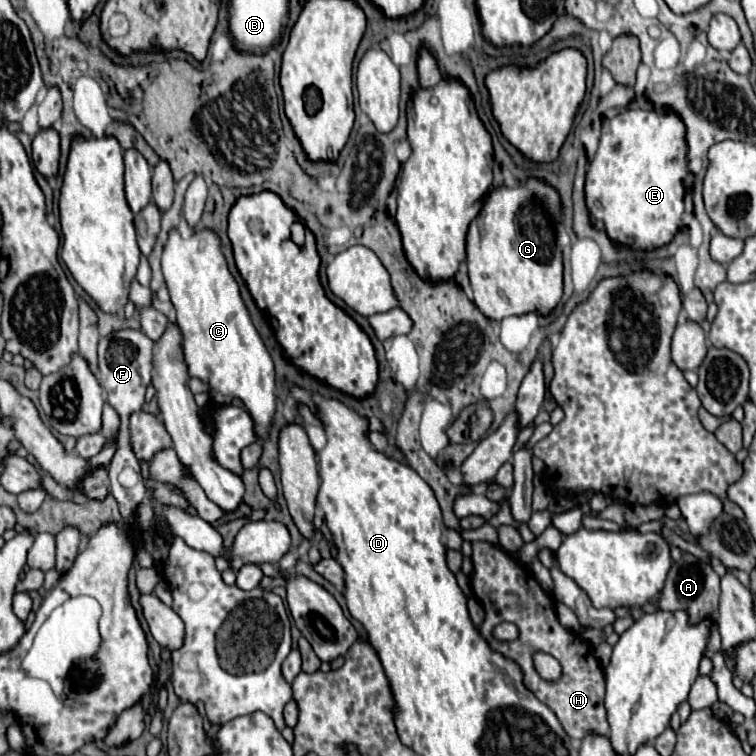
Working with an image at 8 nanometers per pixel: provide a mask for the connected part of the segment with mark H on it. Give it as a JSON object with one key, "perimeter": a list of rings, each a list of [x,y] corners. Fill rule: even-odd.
{"perimeter":[[[476,541],[476,543],[472,543],[472,549],[474,549],[474,553],[472,553],[472,591],[474,591],[474,595],[478,597],[480,605],[484,607],[484,613],[486,613],[484,623],[480,625],[480,633],[482,633],[484,641],[490,645],[492,651],[496,651],[496,653],[504,655],[506,659],[512,659],[514,663],[518,663],[518,667],[520,667],[520,671],[522,671],[522,675],[524,675],[524,685],[526,685],[544,705],[548,705],[548,707],[556,713],[556,717],[558,717],[558,721],[562,723],[564,731],[566,731],[572,739],[584,739],[586,733],[594,733],[594,735],[608,737],[610,731],[608,731],[606,709],[604,709],[604,693],[606,693],[604,671],[602,671],[598,659],[596,659],[594,653],[592,653],[592,645],[590,645],[590,643],[584,643],[580,637],[572,635],[570,631],[566,631],[566,629],[560,625],[560,621],[558,621],[558,617],[556,617],[556,603],[554,603],[552,595],[548,595],[548,593],[538,585],[538,581],[536,581],[534,577],[530,577],[530,571],[528,571],[526,567],[522,569],[522,565],[520,565],[518,561],[514,561],[508,553],[496,549],[492,543],[480,543],[480,541]],[[502,621],[510,621],[510,623],[514,623],[514,625],[518,627],[520,635],[518,635],[516,641],[500,643],[500,641],[496,641],[496,639],[492,637],[492,629],[494,629],[498,623],[502,623]],[[538,651],[550,653],[552,657],[556,657],[556,659],[560,661],[560,665],[562,665],[562,677],[560,677],[556,683],[548,683],[548,681],[540,679],[540,675],[536,673],[536,669],[534,669],[534,659],[532,659],[532,657],[534,657]]]}

